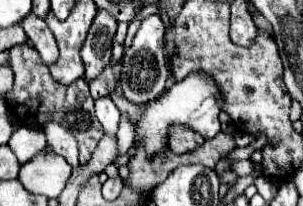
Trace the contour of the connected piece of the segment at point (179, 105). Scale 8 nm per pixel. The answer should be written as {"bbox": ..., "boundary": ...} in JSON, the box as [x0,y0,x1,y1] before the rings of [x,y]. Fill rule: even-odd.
{"bbox":[110,75,222,153],"boundary":[[[188,75],[184,81],[176,83],[164,97],[152,101],[144,109],[136,109],[136,105],[132,105],[130,101],[126,101],[124,97],[120,97],[116,93],[112,93],[110,98],[122,113],[128,113],[130,121],[136,125],[138,145],[144,145],[146,153],[162,151],[166,147],[166,143],[168,143],[168,127],[172,123],[182,123],[182,125],[190,127],[192,131],[200,133],[204,139],[212,139],[216,133],[220,133],[218,113],[220,113],[222,99],[220,99],[218,89],[214,87],[214,83],[210,83],[208,79],[204,79],[200,75]]]}

